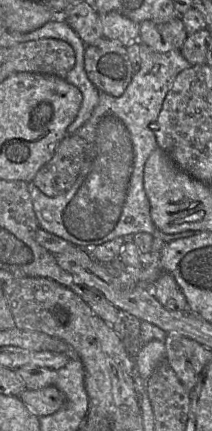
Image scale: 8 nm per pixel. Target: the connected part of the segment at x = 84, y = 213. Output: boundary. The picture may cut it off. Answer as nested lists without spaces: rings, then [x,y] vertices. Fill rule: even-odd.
[[[140,43],[140,69],[119,97],[99,92],[98,102],[89,119],[74,134],[86,142],[85,160],[73,186],[65,193],[48,197],[33,183],[27,183],[39,228],[56,235],[78,247],[91,250],[95,246],[122,237],[132,241],[132,236],[139,232],[161,237],[166,242],[189,237],[195,231],[184,231],[176,234],[165,234],[154,225],[150,214],[150,203],[143,185],[145,162],[158,146],[155,136],[155,123],[161,111],[163,101],[177,75],[189,68],[190,63],[183,57],[180,50],[158,52]]]

